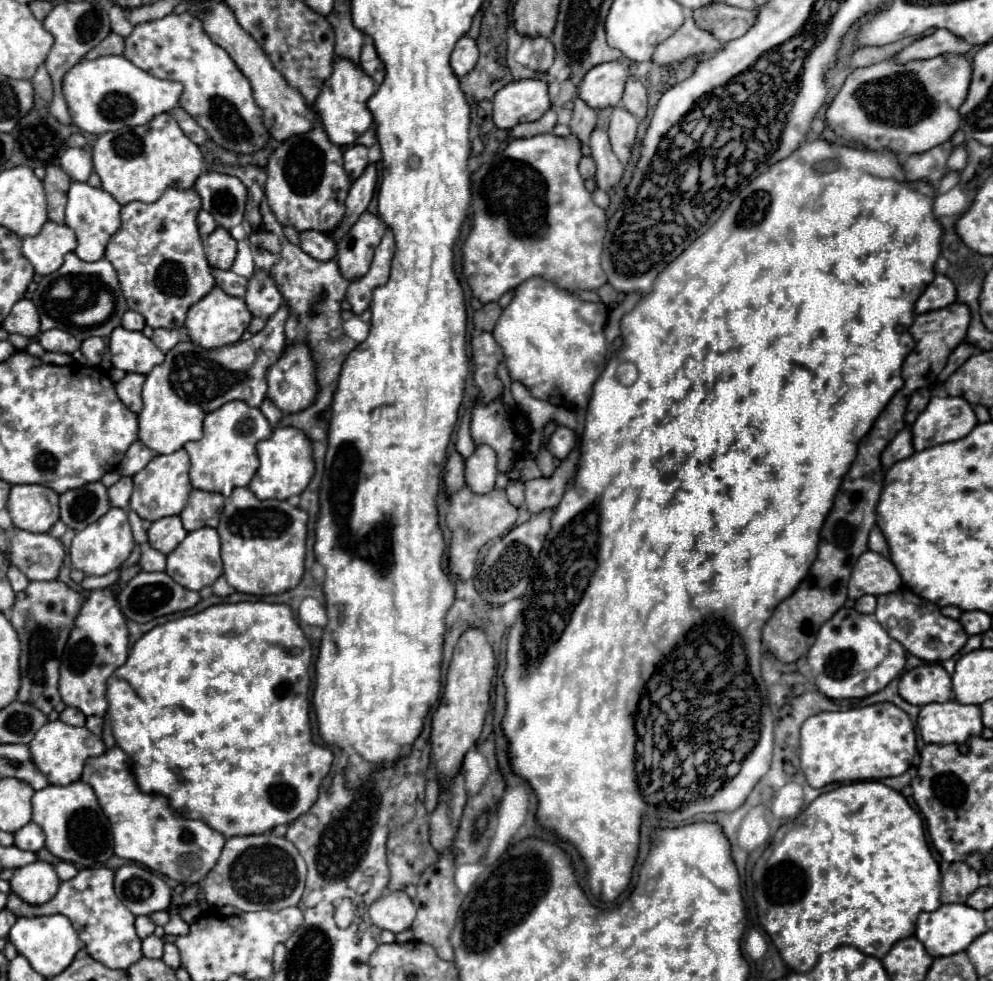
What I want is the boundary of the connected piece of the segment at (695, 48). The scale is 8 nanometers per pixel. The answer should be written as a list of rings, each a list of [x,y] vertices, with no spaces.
[[[687,18],[673,36],[663,40],[655,48],[653,62],[655,64],[673,64],[673,62],[681,62],[687,56],[711,54],[711,52],[715,52],[715,48],[721,48],[721,42],[711,40],[711,36],[707,36],[707,32],[699,32],[699,28],[695,28],[695,22],[691,18]]]

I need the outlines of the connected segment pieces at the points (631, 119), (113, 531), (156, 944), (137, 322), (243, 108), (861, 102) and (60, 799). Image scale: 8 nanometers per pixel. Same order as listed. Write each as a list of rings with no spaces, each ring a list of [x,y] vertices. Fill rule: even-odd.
[[[615,106],[611,110],[611,118],[609,118],[609,140],[611,140],[611,148],[615,152],[615,156],[625,164],[629,162],[631,156],[631,146],[635,142],[635,134],[637,134],[637,116],[631,114],[629,110],[625,110],[623,106]]]
[[[111,508],[107,516],[101,516],[95,524],[89,524],[87,528],[75,534],[69,548],[69,556],[71,556],[73,568],[83,570],[87,576],[105,576],[127,560],[133,546],[135,546],[135,540],[131,534],[131,526],[127,522],[127,512],[123,508]]]
[[[155,934],[147,936],[143,940],[143,956],[147,956],[147,958],[161,958],[163,956],[163,940],[157,938]]]
[[[127,310],[121,318],[121,326],[127,328],[127,330],[143,330],[145,326],[145,320],[139,312],[133,312],[133,310]]]
[[[171,12],[159,20],[137,24],[125,38],[123,56],[157,78],[181,82],[183,94],[179,98],[179,106],[191,114],[219,146],[243,154],[265,146],[269,132],[263,126],[263,112],[253,100],[249,80],[241,74],[231,56],[211,42],[201,20],[191,12]]]
[[[941,54],[929,60],[911,60],[907,64],[897,64],[893,58],[887,58],[883,62],[857,68],[847,76],[843,88],[827,108],[827,124],[843,138],[857,140],[869,150],[891,148],[901,156],[925,152],[949,140],[959,128],[959,108],[967,98],[971,74],[971,62],[959,54]]]
[[[71,782],[67,786],[47,786],[37,790],[31,798],[33,804],[33,822],[41,826],[45,834],[45,848],[77,868],[101,866],[113,856],[113,836],[109,820],[103,814],[95,792],[89,784]]]

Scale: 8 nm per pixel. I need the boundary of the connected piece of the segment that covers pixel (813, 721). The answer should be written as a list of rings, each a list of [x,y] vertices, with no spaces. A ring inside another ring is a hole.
[[[891,702],[843,712],[819,712],[809,716],[801,726],[801,770],[813,788],[823,788],[833,782],[883,780],[899,776],[913,764],[915,752],[913,722]]]

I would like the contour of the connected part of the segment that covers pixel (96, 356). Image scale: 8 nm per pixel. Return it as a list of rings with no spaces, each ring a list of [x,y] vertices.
[[[97,336],[87,338],[87,340],[81,344],[81,352],[83,352],[83,356],[87,358],[87,362],[89,362],[91,366],[101,364],[103,352],[105,352],[105,342],[103,342],[103,338],[97,338]]]

